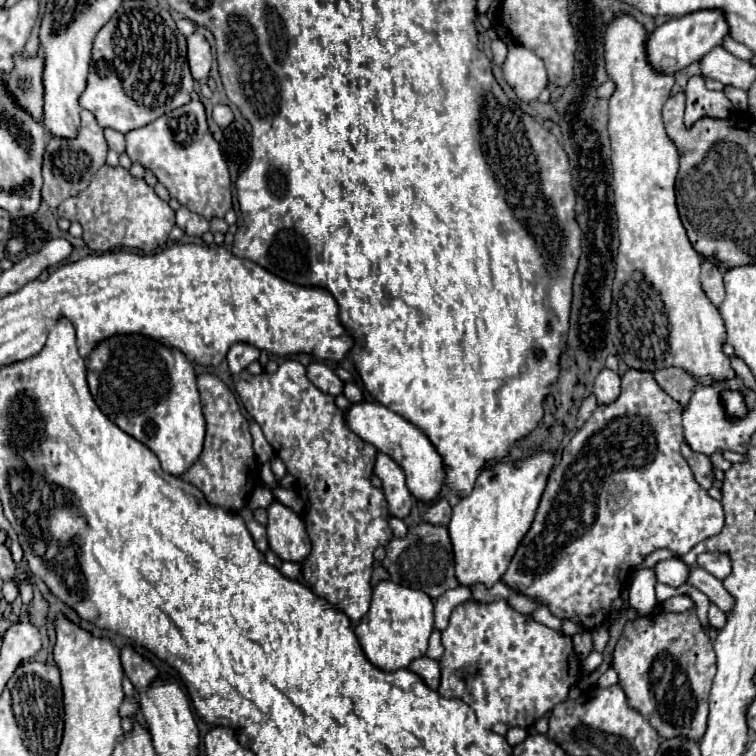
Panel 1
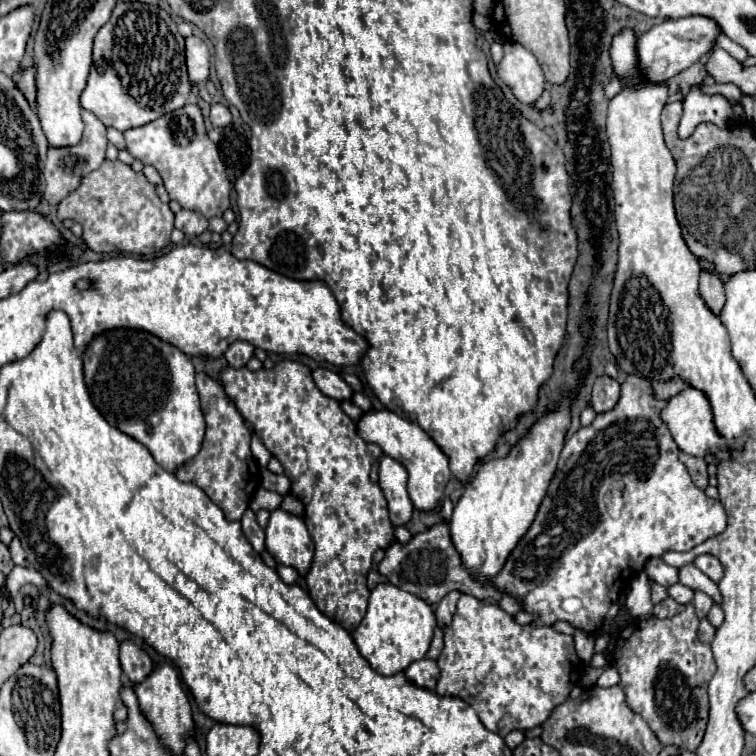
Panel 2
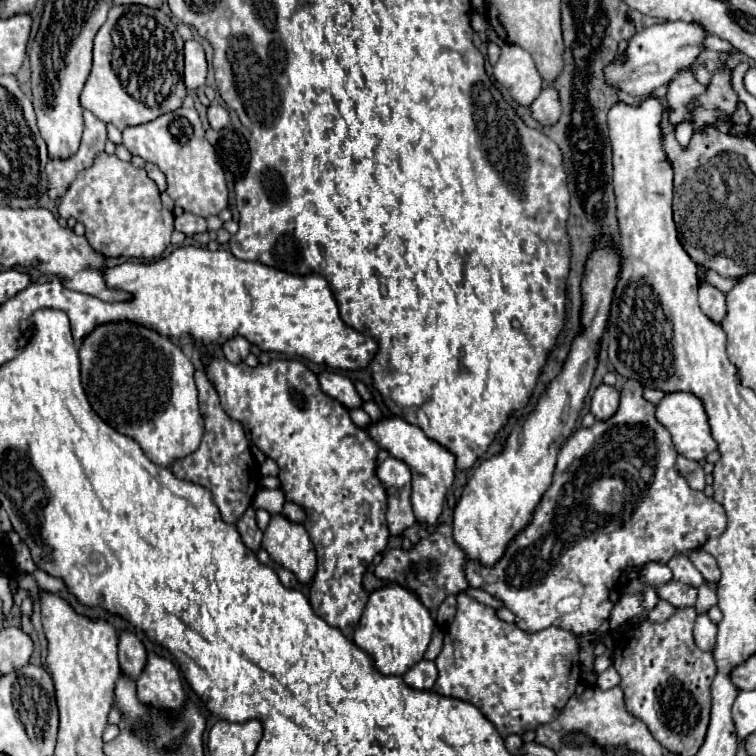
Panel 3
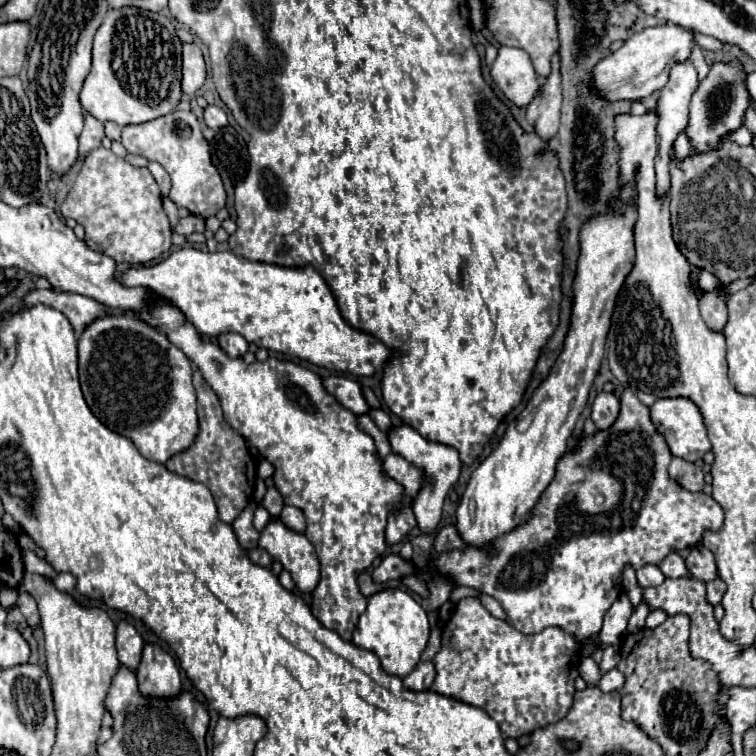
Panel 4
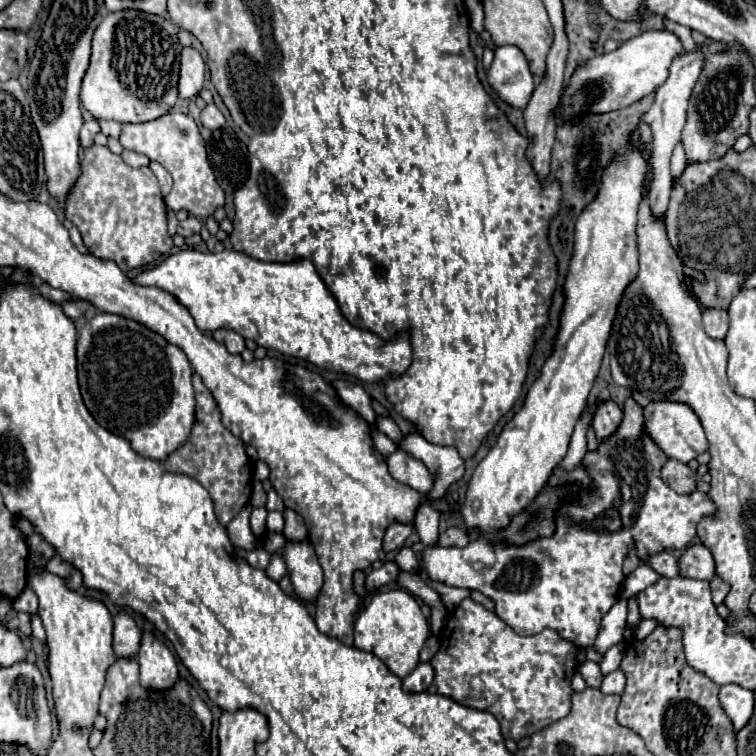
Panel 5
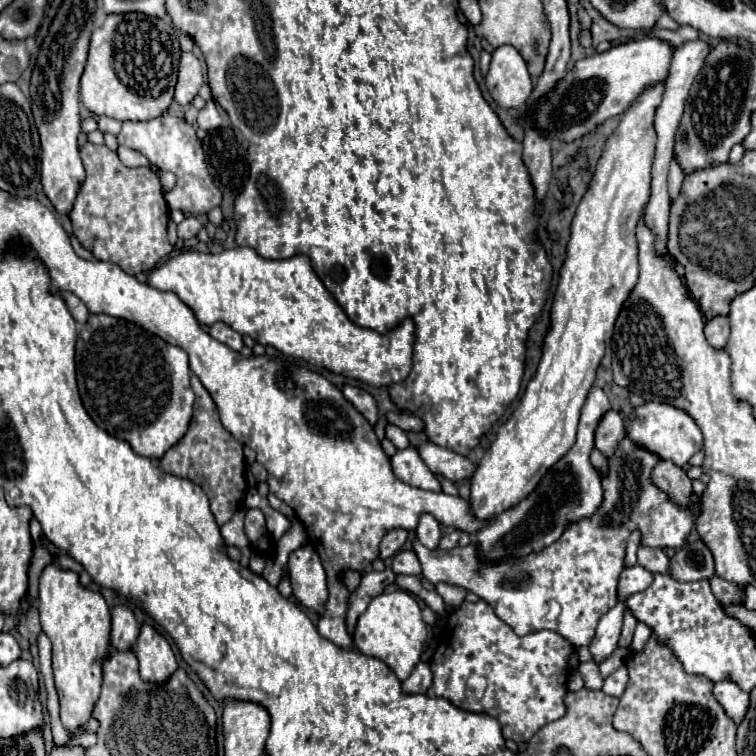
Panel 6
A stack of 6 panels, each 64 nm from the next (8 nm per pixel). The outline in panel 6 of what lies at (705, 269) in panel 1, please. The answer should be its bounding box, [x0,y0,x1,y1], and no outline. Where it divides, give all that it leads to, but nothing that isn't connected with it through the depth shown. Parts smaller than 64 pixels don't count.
[704,316,730,348]

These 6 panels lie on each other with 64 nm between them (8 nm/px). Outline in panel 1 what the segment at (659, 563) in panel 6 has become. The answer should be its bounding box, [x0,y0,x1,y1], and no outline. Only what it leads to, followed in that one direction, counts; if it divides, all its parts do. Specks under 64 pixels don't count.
[686,566,734,612]

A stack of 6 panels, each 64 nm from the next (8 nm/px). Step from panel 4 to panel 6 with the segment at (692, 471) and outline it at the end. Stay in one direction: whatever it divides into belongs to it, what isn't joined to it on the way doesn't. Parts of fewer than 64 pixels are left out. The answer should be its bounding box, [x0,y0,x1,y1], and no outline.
[652,460,692,506]

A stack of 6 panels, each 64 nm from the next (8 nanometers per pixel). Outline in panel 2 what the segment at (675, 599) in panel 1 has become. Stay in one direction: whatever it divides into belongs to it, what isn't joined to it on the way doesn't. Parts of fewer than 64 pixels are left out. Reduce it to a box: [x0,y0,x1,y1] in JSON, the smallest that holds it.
[654,598,684,618]

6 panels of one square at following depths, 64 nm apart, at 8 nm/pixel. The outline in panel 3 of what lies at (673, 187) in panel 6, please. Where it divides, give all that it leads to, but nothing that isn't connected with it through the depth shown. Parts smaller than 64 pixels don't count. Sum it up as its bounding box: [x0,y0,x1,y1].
[674,122,694,146]

